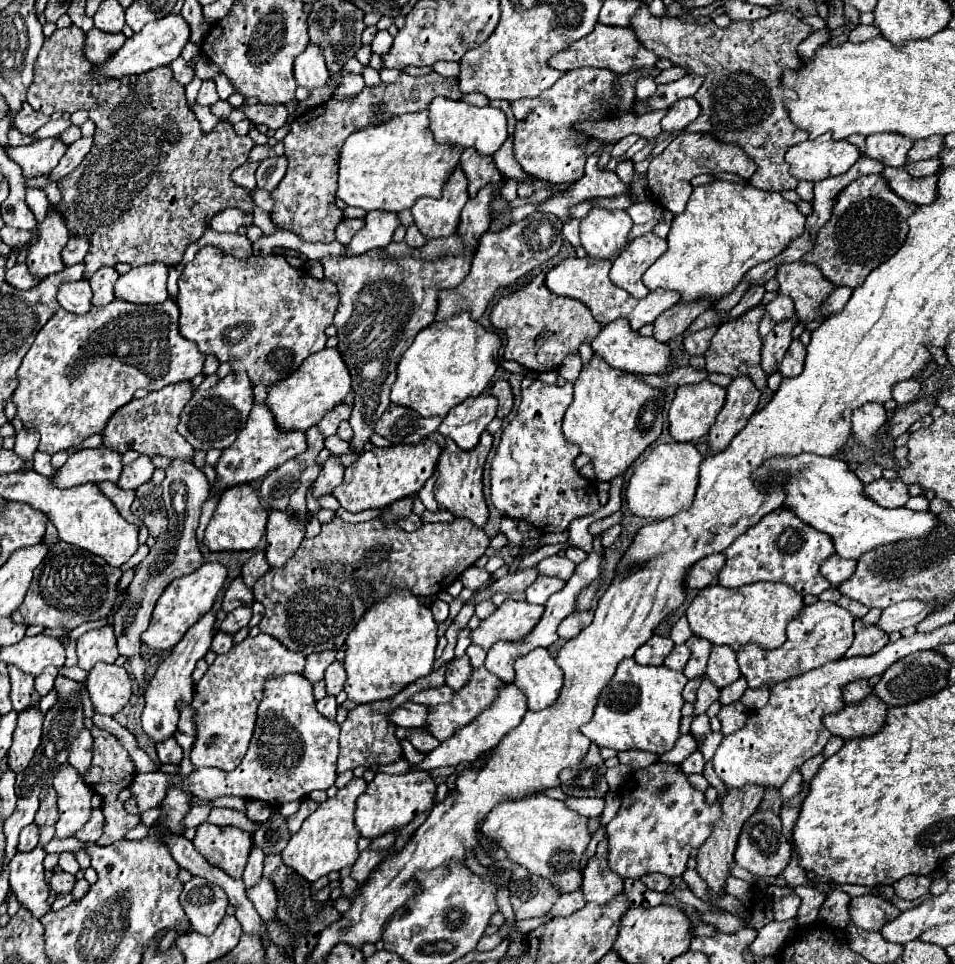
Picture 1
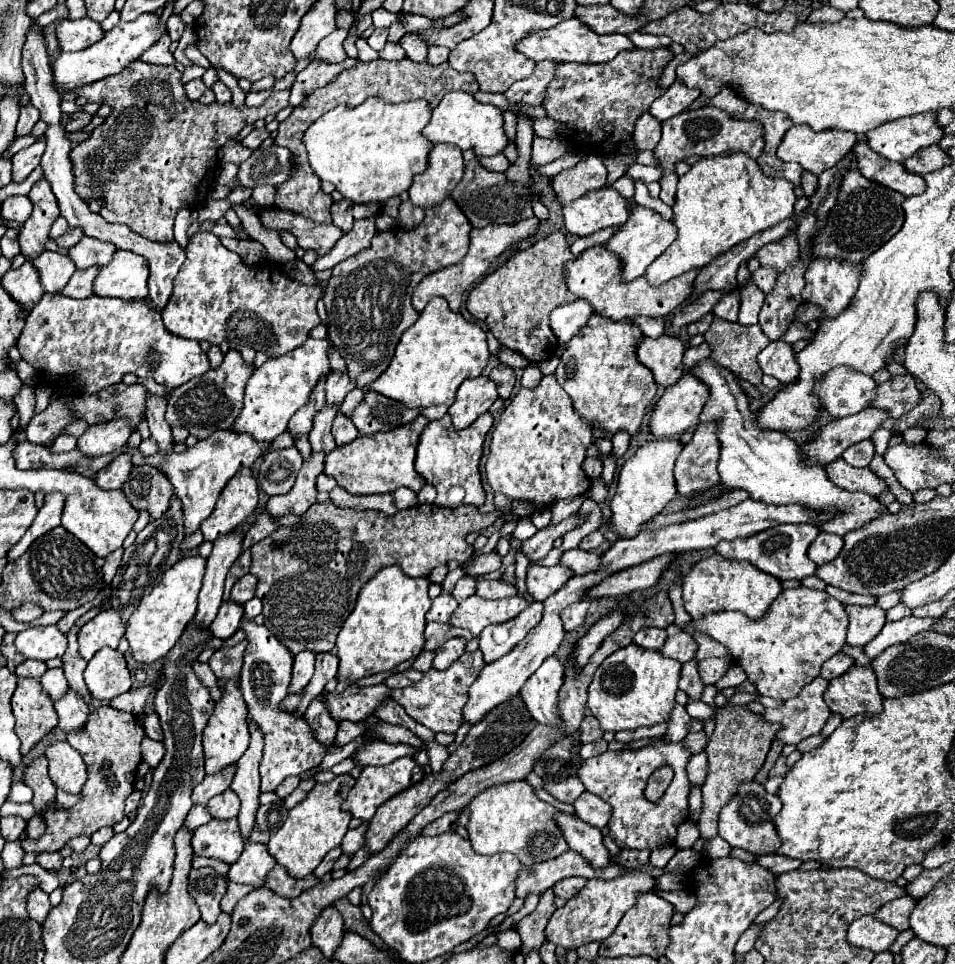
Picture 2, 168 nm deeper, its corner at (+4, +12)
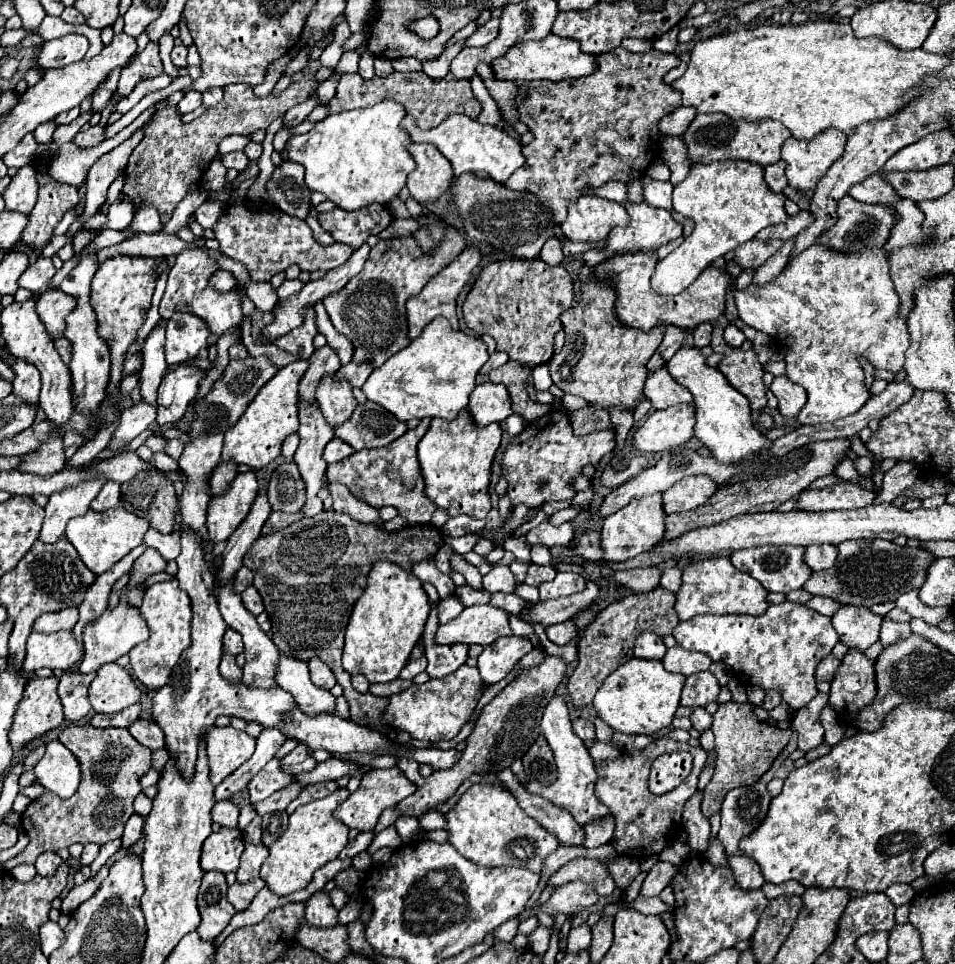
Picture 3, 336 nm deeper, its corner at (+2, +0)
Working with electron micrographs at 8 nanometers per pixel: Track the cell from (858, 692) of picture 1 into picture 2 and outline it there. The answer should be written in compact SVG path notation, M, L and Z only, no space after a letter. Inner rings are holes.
M836 653L834 657L830 657L830 659L822 665L820 677L824 677L826 681L836 679L836 677L842 677L844 673L850 671L852 665L854 665L854 659L852 659L852 657L844 655L844 653Z

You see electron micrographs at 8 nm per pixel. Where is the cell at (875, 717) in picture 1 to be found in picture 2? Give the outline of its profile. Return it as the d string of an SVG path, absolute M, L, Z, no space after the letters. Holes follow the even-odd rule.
M854 665L842 677L830 681L824 701L832 713L850 719L858 713L880 713L882 695L878 693L876 675L870 667Z

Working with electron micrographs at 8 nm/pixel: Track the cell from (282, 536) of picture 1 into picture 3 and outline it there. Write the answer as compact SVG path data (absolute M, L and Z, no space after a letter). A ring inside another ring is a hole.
M300 397L300 445L294 453L294 461L302 473L302 479L306 481L308 487L308 501L302 507L302 513L306 517L314 517L324 511L322 501L316 497L316 493L322 487L322 477L326 475L326 461L322 459L322 451L326 443L334 437L334 427L328 425L328 421L322 417L320 405L302 405Z

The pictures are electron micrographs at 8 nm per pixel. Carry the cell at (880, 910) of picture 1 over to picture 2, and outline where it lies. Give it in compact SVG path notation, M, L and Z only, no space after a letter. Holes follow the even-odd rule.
M904 895L904 897L898 897L896 901L888 901L888 905L882 905L874 917L886 925L892 925L896 927L898 931L904 931L908 929L908 915L912 913L916 901L910 897L910 895Z

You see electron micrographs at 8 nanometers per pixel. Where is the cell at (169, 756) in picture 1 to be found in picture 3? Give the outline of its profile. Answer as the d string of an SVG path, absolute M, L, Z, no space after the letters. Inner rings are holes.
M138 719L138 721L134 721L134 725L128 727L128 731L138 743L142 743L144 747L148 747L152 751L164 747L164 733L154 721Z

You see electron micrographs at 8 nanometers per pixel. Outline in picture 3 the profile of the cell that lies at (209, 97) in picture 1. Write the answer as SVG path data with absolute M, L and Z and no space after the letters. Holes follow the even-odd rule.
M188 91L184 97L182 97L182 101L178 103L178 113L190 113L190 111L194 111L196 107L200 107L202 105L202 97L200 97L200 93L198 91Z

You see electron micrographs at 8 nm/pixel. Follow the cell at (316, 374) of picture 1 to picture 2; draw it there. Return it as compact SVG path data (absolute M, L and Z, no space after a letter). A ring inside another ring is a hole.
M308 339L300 349L294 349L288 355L268 359L258 367L246 385L244 409L234 421L236 431L246 431L256 441L272 441L286 431L290 417L310 401L312 389L318 385L320 377L330 375L330 341L328 339Z

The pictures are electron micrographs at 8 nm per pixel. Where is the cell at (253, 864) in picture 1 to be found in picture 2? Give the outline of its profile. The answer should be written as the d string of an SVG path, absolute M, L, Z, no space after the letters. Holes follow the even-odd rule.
M250 725L250 747L246 749L244 757L240 757L240 761L236 763L236 777L232 779L230 789L236 791L236 795L242 801L240 813L238 813L238 821L240 821L240 833L244 841L250 841L252 829L256 825L256 813L260 807L260 777L258 777L258 765L260 765L260 757L262 757L262 733L252 725Z

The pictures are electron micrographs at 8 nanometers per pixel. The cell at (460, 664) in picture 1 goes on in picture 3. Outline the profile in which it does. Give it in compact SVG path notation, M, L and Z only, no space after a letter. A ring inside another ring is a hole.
M438 599L436 603L432 603L430 617L428 617L426 627L424 627L424 643L426 643L426 659L428 659L426 673L428 673L430 677L438 677L438 679L442 679L442 677L450 675L452 671L456 671L460 665L464 665L464 661L468 659L468 645L464 645L464 643L436 645L436 643L434 643L434 633L436 633L436 629L438 629L438 603L440 603L440 599Z

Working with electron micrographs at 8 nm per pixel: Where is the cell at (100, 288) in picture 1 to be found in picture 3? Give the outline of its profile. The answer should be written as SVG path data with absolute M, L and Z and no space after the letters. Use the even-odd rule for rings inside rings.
M54 289L50 293L42 293L36 299L38 317L46 325L46 331L52 341L54 341L54 337L64 335L64 327L66 327L64 319L66 319L66 315L70 315L74 305L76 305L76 301L72 297L68 297L66 293L62 293L60 289Z

